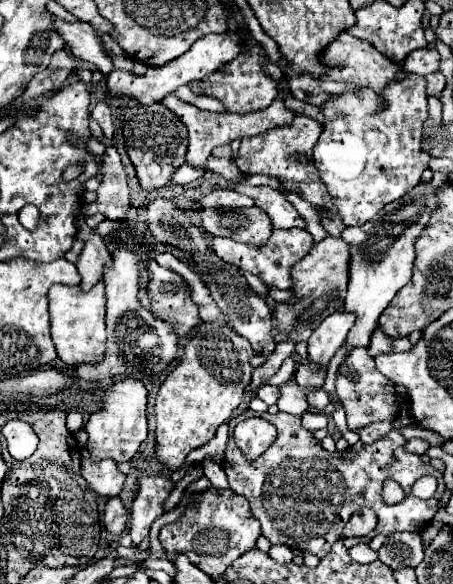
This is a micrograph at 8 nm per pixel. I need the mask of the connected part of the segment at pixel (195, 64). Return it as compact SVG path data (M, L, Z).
M238 29L238 31L226 31L222 33L222 41L220 35L212 33L206 35L202 39L198 39L184 55L180 55L178 59L172 59L170 63L166 63L164 67L150 67L148 73L144 77L134 77L128 75L124 71L112 71L108 77L108 91L110 95L124 95L124 97L134 97L136 101L140 101L142 105L150 105L156 103L160 99L164 99L166 95L170 95L174 89L178 89L180 85L188 85L192 81L204 79L206 75L218 71L220 67L224 67L226 63L230 63L232 59L236 59L242 51L242 41L244 41L246 29Z

